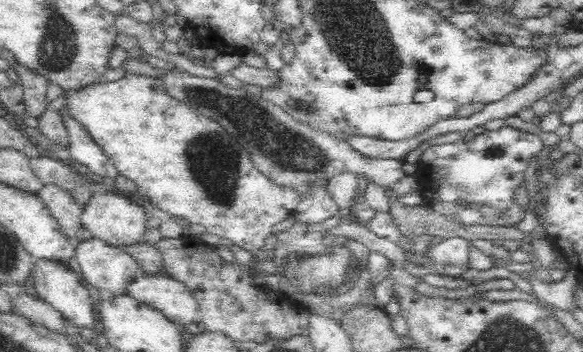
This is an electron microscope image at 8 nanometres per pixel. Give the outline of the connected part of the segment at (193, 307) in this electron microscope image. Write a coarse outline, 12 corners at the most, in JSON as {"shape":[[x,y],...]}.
{"shape":[[138,266],[126,293],[178,326],[198,316],[183,283]]}

